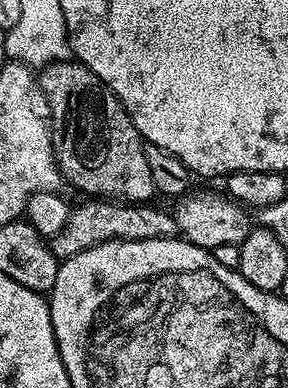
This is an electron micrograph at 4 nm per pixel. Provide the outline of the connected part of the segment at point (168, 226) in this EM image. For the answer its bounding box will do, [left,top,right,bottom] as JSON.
[50,198,180,261]

